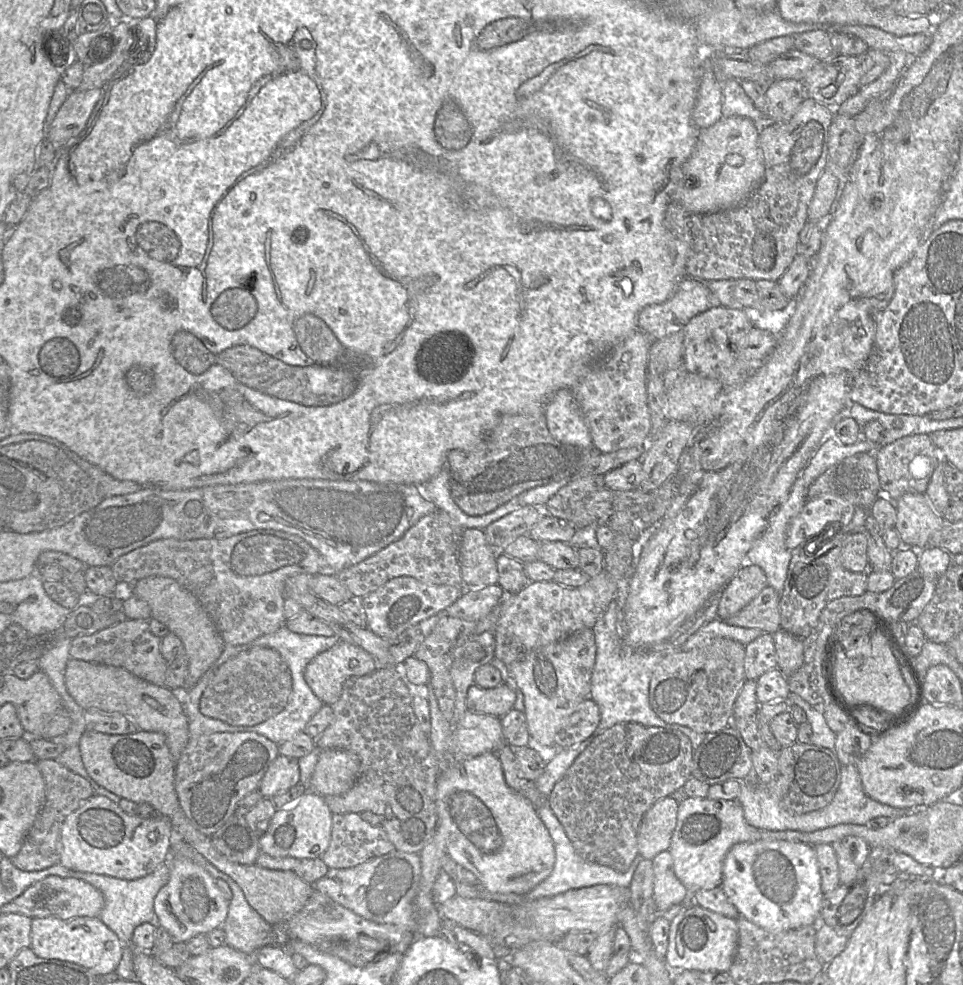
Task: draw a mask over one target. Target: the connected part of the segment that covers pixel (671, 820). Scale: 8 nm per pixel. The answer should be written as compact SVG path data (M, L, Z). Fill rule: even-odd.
M665 797L644 814L637 832L638 854L642 858L652 860L658 853L669 849L677 823L678 806L679 803L675 799Z

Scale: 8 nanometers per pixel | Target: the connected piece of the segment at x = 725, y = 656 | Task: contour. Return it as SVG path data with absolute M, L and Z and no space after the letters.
M716 637L691 651L670 651L658 664L650 680L649 703L668 724L679 724L708 734L732 723L735 701L746 683L745 646L733 639Z

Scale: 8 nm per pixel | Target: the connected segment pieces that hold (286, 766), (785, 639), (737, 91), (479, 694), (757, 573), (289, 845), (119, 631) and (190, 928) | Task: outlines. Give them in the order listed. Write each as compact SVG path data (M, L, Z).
M278 755L263 776L258 792L263 798L273 798L300 784L298 759Z
M782 628L773 633L772 636L774 638L778 668L787 678L803 664L803 639L795 637Z
M728 78L722 85L722 113L723 117L740 116L752 120L760 131L769 122L765 115L754 105L743 90L739 80Z
M503 682L493 689L484 689L473 684L467 692L466 707L476 714L502 718L513 709L515 701L515 691Z
M744 564L722 589L716 619L724 621L734 615L767 586L767 577L760 567Z
M307 791L291 806L276 810L268 830L259 837L260 851L273 857L293 857L301 861L321 858L330 845L332 816L323 796Z
M125 619L117 624L102 629L92 635L77 636L71 640L70 657L91 663L120 667L133 675L158 686L165 686L167 661L160 652L161 638L155 636L149 627L149 620Z
M171 855L168 863L169 881L154 900L155 923L165 928L179 943L222 927L229 913L230 902L218 888L216 879L202 866L186 857Z

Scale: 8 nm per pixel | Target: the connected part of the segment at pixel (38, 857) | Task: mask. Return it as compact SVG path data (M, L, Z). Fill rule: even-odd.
M54 759L34 760L45 781L45 803L28 832L18 854L11 858L20 870L32 872L59 864L61 856L61 827L66 817L77 810L95 792L90 783Z

